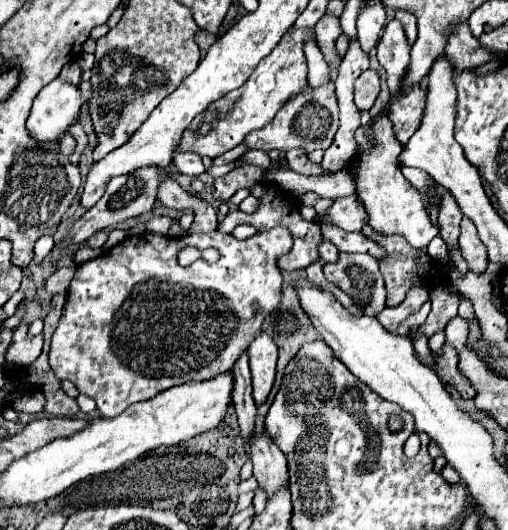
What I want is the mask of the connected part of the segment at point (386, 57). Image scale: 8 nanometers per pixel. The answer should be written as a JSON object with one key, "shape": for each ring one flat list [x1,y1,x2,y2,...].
{"shape":[[396,18,386,24,376,50,378,50,378,62,386,70,386,82,390,94,396,94,402,86,402,76,410,60,410,44,406,42,402,24]]}

